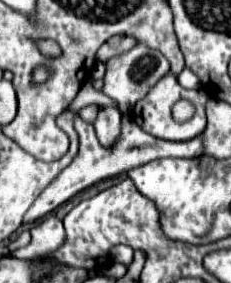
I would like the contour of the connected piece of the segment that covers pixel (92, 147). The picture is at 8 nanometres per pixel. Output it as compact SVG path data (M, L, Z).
M80 117L74 119L74 129L80 137L80 151L74 157L74 163L70 163L66 169L62 169L62 173L58 173L58 177L54 177L52 183L48 183L48 187L36 197L36 201L32 203L32 207L26 211L24 215L24 223L34 223L38 219L42 219L44 215L52 213L56 207L60 207L62 203L66 203L70 197L74 197L76 193L88 189L90 185L108 179L108 177L116 177L120 173L128 173L134 167L140 167L144 163L150 163L154 159L164 159L164 157L182 157L182 159L192 159L192 157L200 157L202 155L202 141L198 139L190 139L186 143L174 143L174 141L162 141L156 139L152 135L146 135L130 117L122 117L122 131L118 141L114 143L114 147L104 147L100 145L94 125L82 121Z

